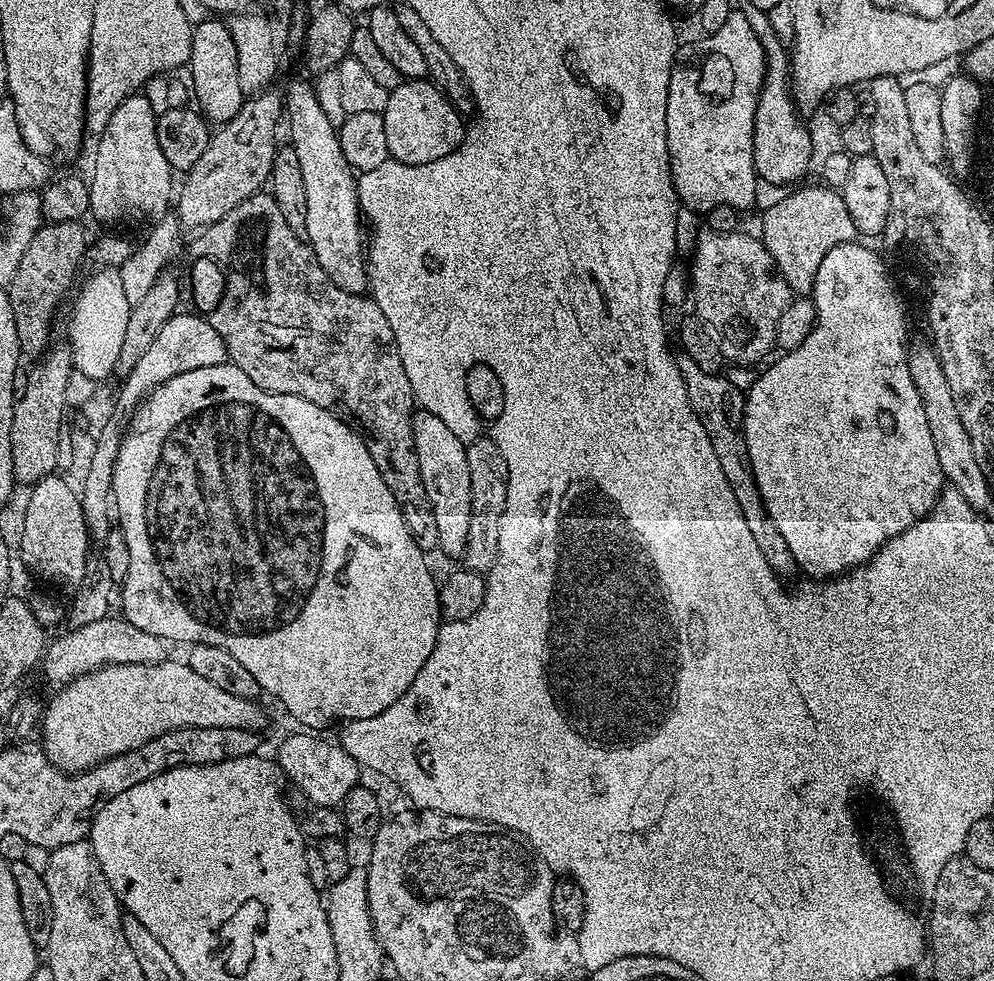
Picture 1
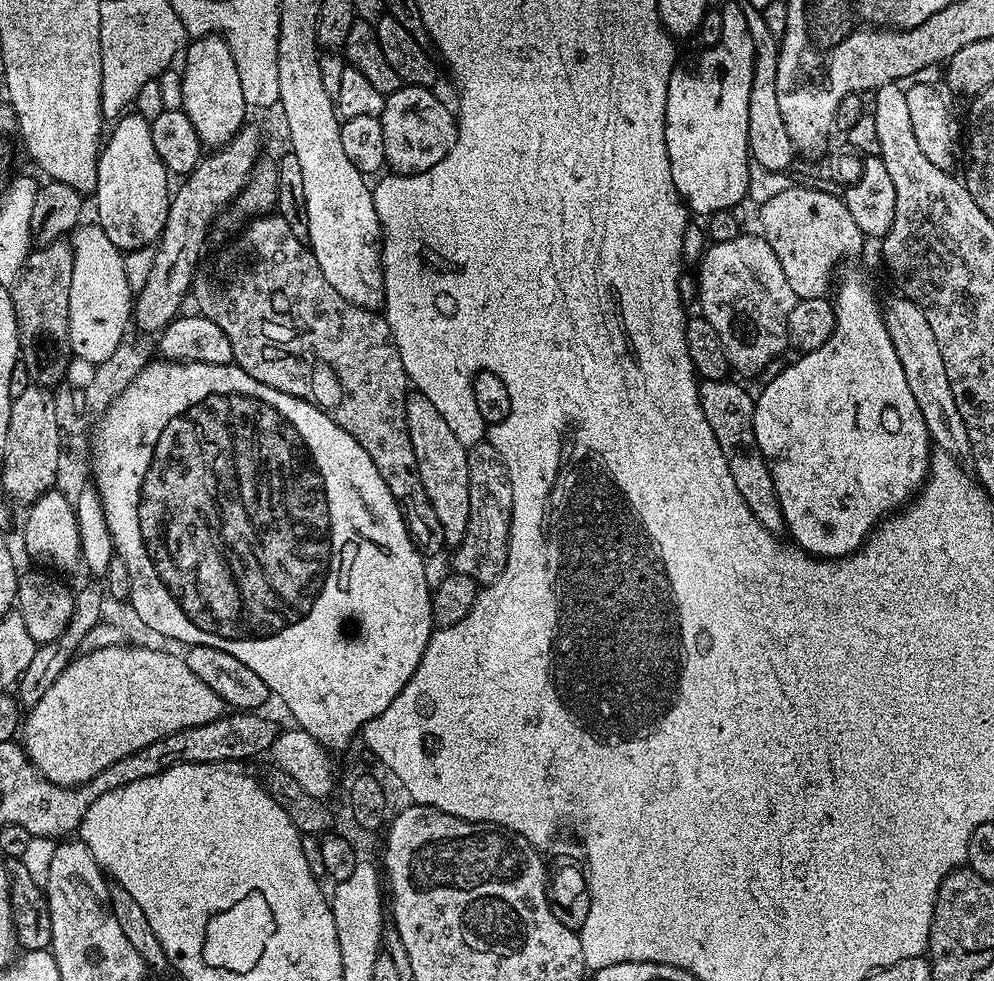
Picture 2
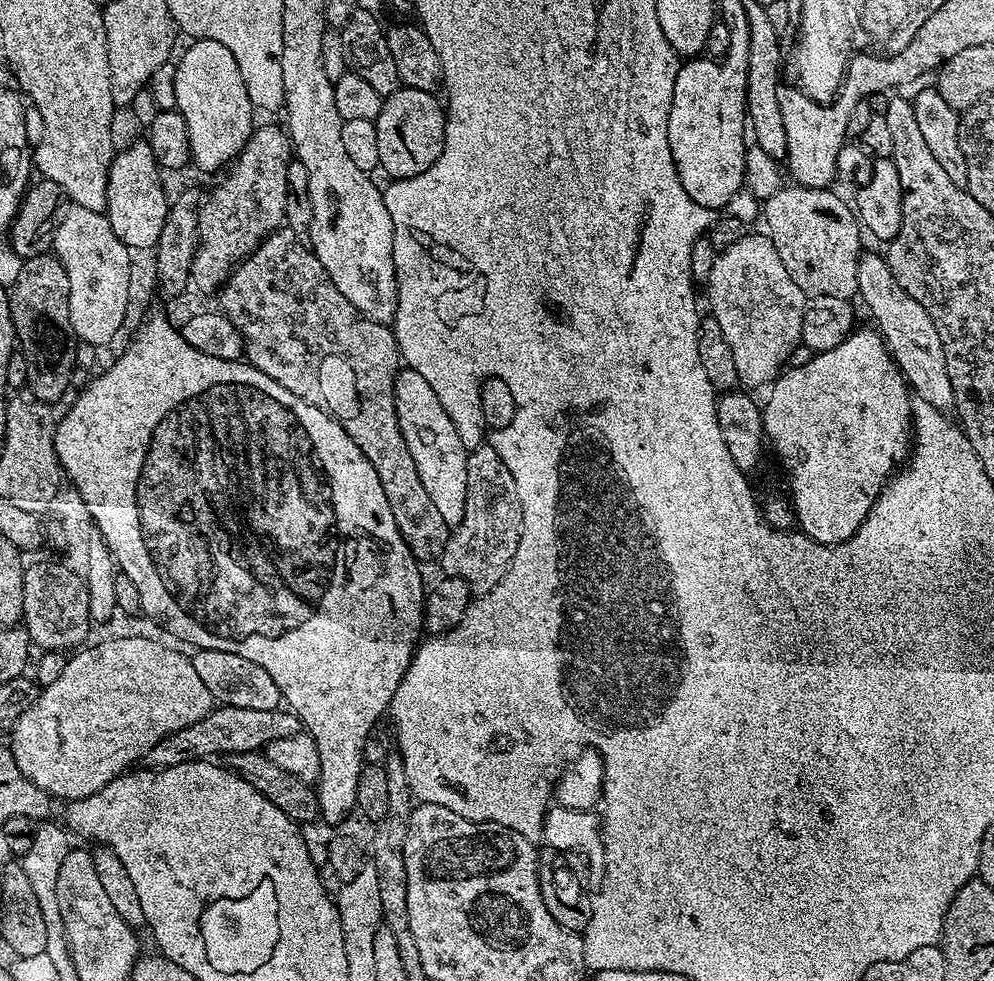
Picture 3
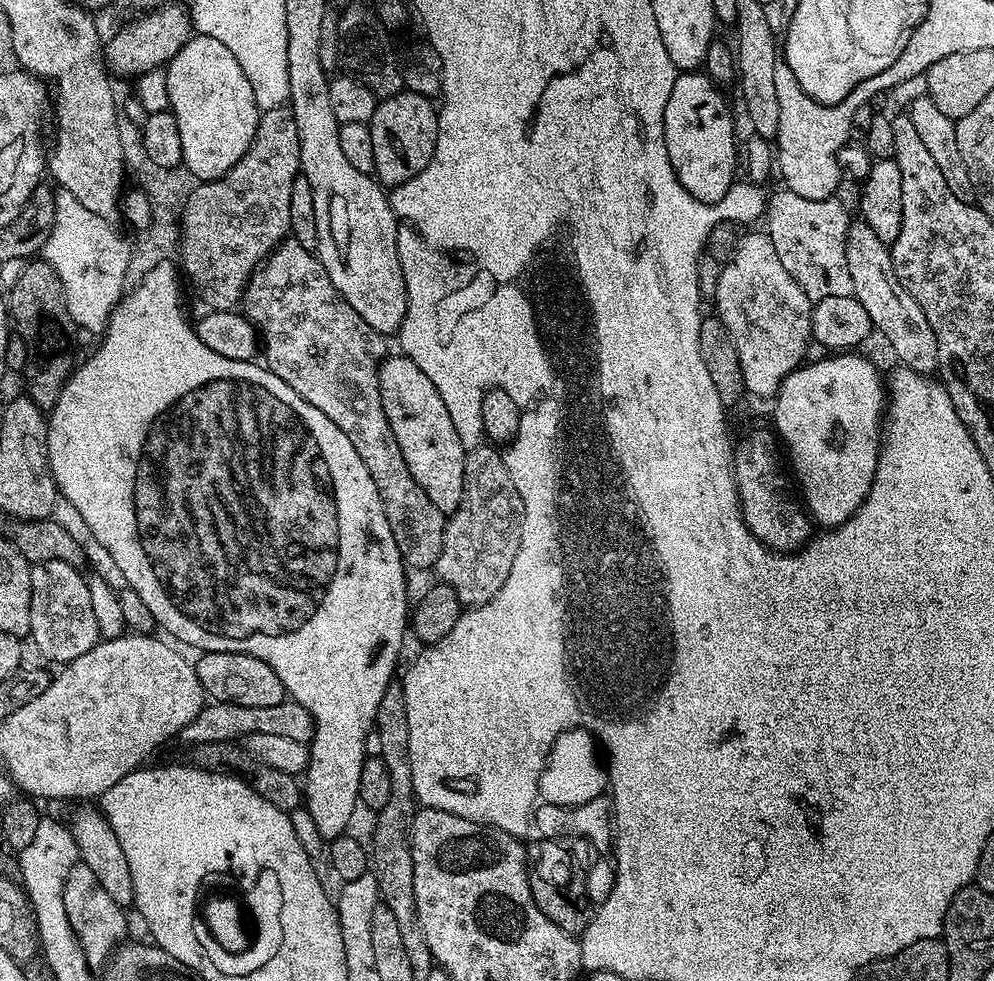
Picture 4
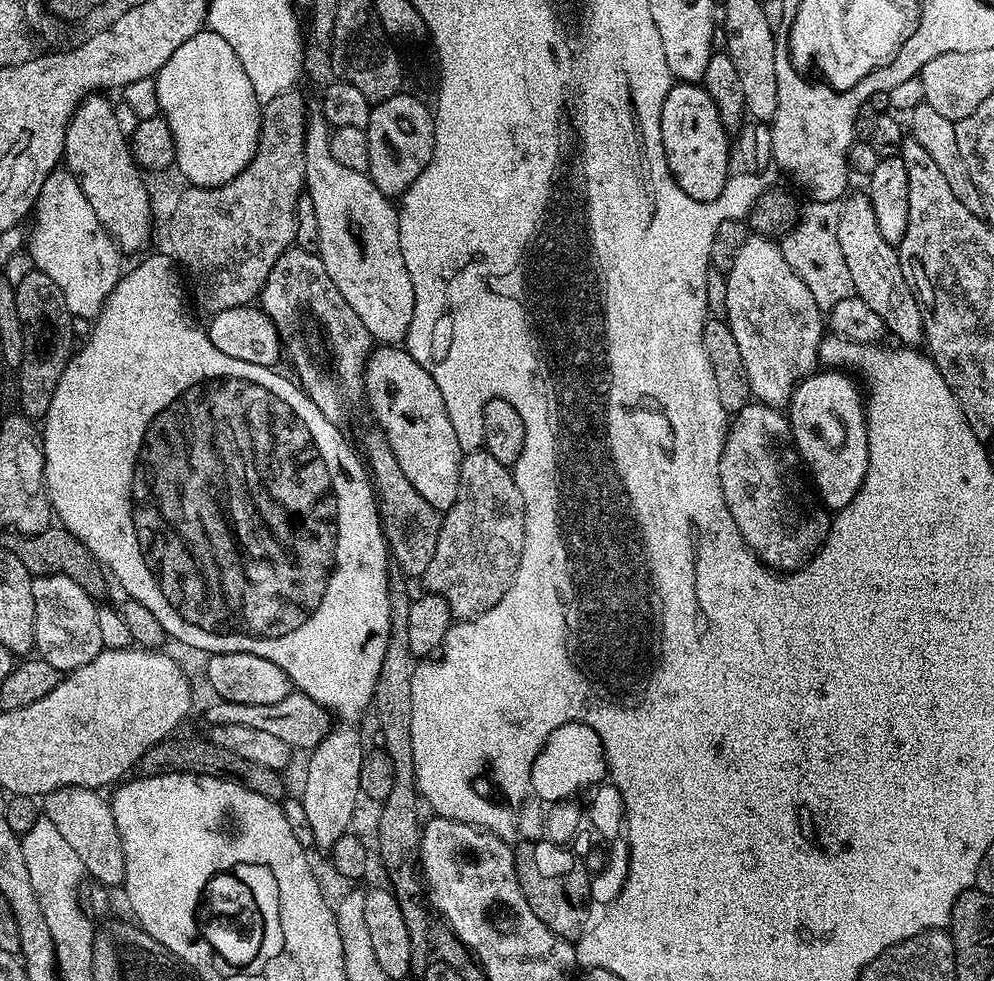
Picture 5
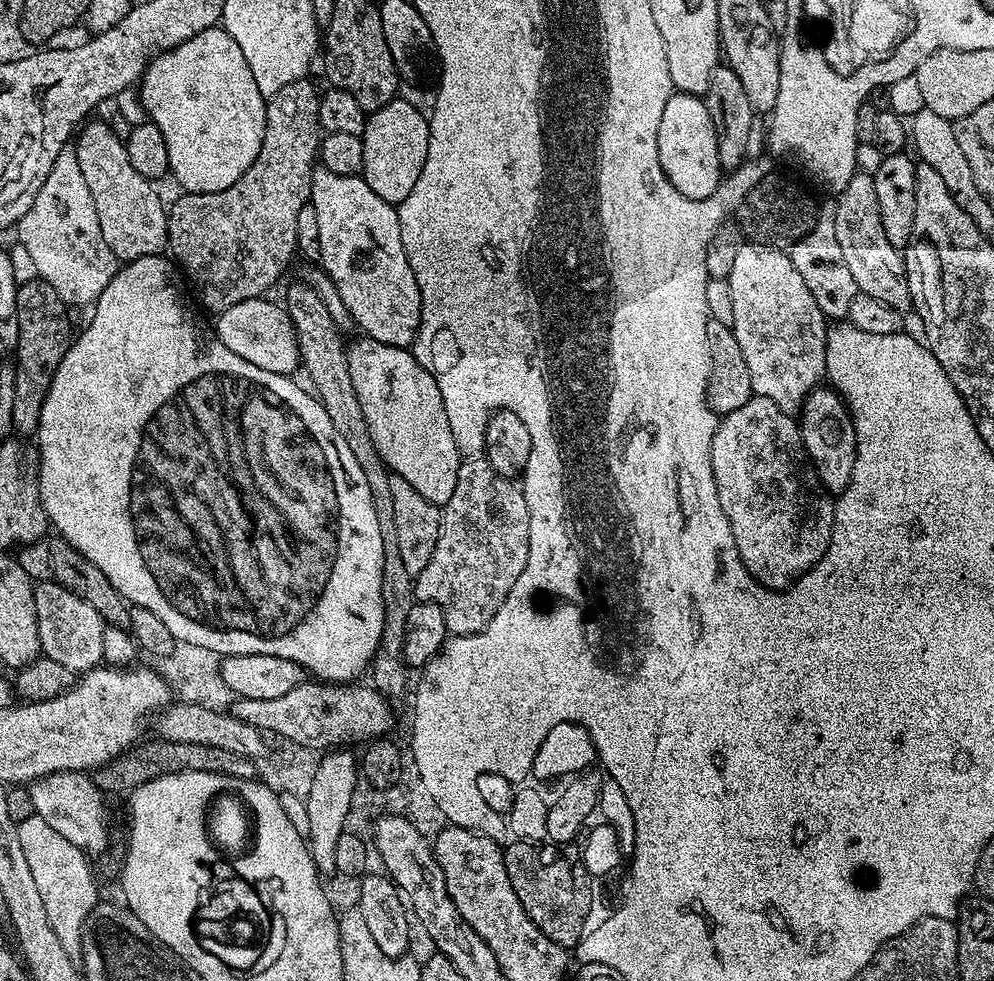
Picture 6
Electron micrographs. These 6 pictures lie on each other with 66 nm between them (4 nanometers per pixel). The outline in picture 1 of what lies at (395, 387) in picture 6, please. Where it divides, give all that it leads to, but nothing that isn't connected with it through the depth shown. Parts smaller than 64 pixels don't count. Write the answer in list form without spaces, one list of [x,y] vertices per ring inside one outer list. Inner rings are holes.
[[[423,410],[413,411],[412,429],[414,430],[414,450],[418,454],[418,470],[422,474],[422,486],[430,498],[434,519],[438,525],[439,551],[448,556],[463,557],[466,550],[466,534],[470,534],[470,466],[466,462],[468,449],[465,444],[454,438],[453,432],[434,414]]]

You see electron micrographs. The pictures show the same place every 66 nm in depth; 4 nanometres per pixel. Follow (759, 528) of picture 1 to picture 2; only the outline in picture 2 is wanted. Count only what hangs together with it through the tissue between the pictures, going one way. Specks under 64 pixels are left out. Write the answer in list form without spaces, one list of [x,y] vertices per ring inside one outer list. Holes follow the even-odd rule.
[[[731,379],[700,380],[700,405],[706,422],[710,422],[710,430],[714,430],[714,439],[718,441],[718,450],[722,450],[722,458],[726,458],[726,466],[734,478],[734,486],[738,486],[738,494],[750,506],[754,518],[774,534],[785,531],[784,515],[776,497],[776,487],[764,456],[758,450],[758,442],[754,438],[754,406],[753,393],[748,393],[740,384],[731,384]]]

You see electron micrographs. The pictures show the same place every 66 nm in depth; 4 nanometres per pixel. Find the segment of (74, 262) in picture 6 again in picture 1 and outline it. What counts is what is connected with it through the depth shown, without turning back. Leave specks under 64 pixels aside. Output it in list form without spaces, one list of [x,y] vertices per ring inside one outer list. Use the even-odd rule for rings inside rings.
[[[104,266],[80,288],[72,304],[72,321],[68,324],[66,343],[72,350],[75,371],[88,380],[104,380],[116,372],[118,354],[126,339],[126,318],[130,318],[132,304],[128,302],[117,269]]]

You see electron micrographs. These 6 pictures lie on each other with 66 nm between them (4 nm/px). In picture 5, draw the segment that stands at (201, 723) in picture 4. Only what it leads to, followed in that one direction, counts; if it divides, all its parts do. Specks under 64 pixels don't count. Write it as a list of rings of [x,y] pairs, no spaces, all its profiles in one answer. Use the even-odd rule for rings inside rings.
[[[295,690],[286,698],[282,698],[282,702],[274,702],[270,706],[250,706],[222,699],[217,699],[215,703],[208,708],[209,725],[254,726],[254,730],[263,730],[282,738],[282,742],[286,742],[294,750],[311,750],[318,747],[334,724],[327,708],[311,700],[305,692]]]

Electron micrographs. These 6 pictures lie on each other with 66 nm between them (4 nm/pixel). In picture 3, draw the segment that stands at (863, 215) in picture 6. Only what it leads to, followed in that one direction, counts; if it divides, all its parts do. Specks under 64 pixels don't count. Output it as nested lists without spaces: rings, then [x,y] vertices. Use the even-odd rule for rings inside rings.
[[[868,251],[861,255],[856,266],[856,291],[858,300],[868,307],[873,320],[871,323],[883,336],[888,353],[891,354],[900,373],[904,375],[904,382],[914,393],[915,399],[926,402],[945,414],[951,413],[956,403],[954,392],[950,390],[950,380],[946,374],[946,354],[942,354],[942,342],[938,338],[938,330],[934,330],[934,322],[930,322],[930,314],[926,314],[926,310],[922,310],[922,306],[918,306],[918,302],[914,302],[914,298],[910,298],[910,294],[906,294],[902,286],[898,286],[894,274],[890,274],[890,266],[883,255],[875,256],[874,253]]]

